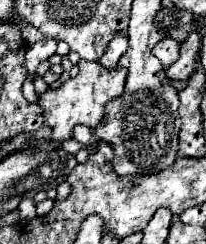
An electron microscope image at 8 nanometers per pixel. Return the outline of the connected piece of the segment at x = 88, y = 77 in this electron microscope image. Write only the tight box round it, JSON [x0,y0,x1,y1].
[40,60,126,146]

